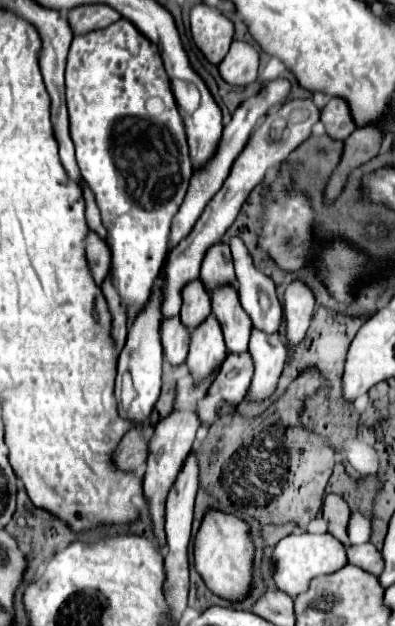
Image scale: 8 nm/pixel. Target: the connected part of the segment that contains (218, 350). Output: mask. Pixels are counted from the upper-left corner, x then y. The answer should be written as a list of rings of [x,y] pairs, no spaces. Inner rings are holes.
[[[214,314],[202,322],[202,326],[196,326],[190,334],[190,352],[186,358],[186,364],[190,368],[190,374],[200,382],[208,378],[216,366],[226,360],[228,350],[224,344],[222,328],[218,326],[218,320]]]

